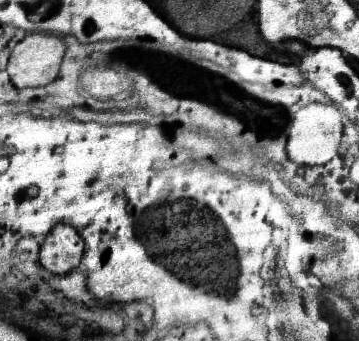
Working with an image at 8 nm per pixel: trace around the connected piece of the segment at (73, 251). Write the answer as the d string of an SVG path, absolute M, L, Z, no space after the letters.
M56 225L40 249L40 263L54 275L64 275L80 265L84 241L72 225Z

